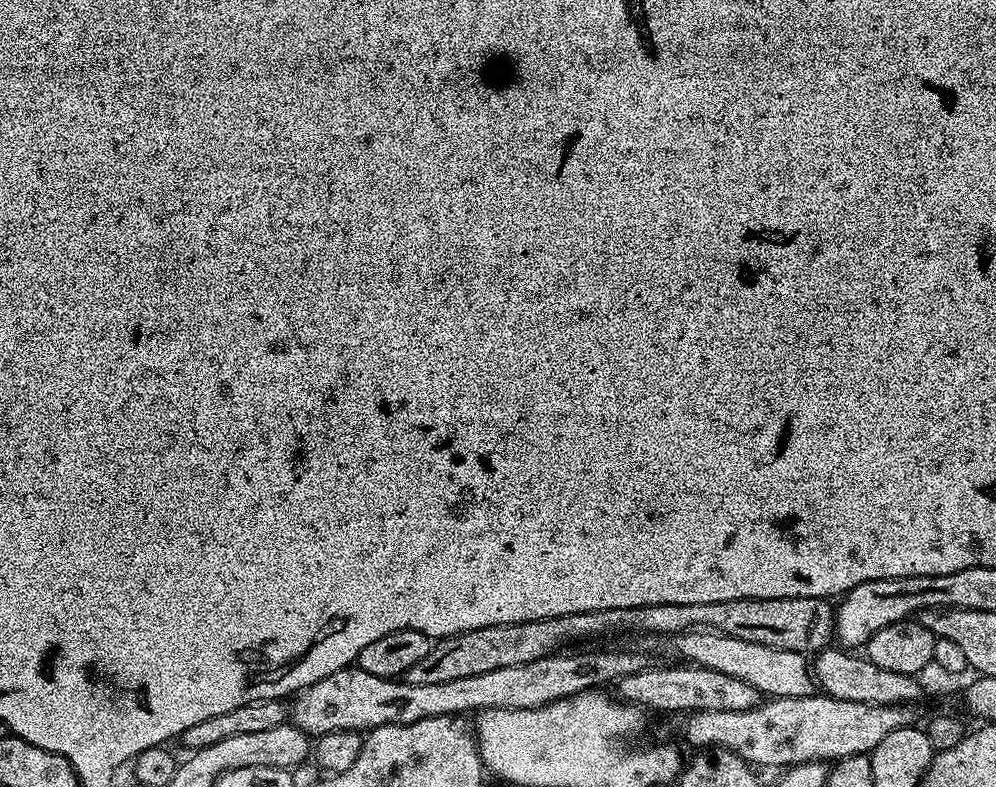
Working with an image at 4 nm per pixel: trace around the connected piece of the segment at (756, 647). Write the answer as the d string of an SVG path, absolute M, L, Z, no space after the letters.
M693 630L671 637L670 644L681 661L698 664L702 668L730 674L730 678L742 678L750 682L765 697L810 696L814 692L814 673L805 653L794 650L778 650L774 646L762 646L754 642L742 642L742 638L730 638L717 632Z

